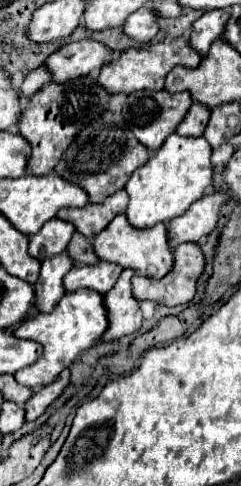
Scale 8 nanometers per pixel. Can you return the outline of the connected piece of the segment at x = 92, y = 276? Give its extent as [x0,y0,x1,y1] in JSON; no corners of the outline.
[62,261,120,295]

